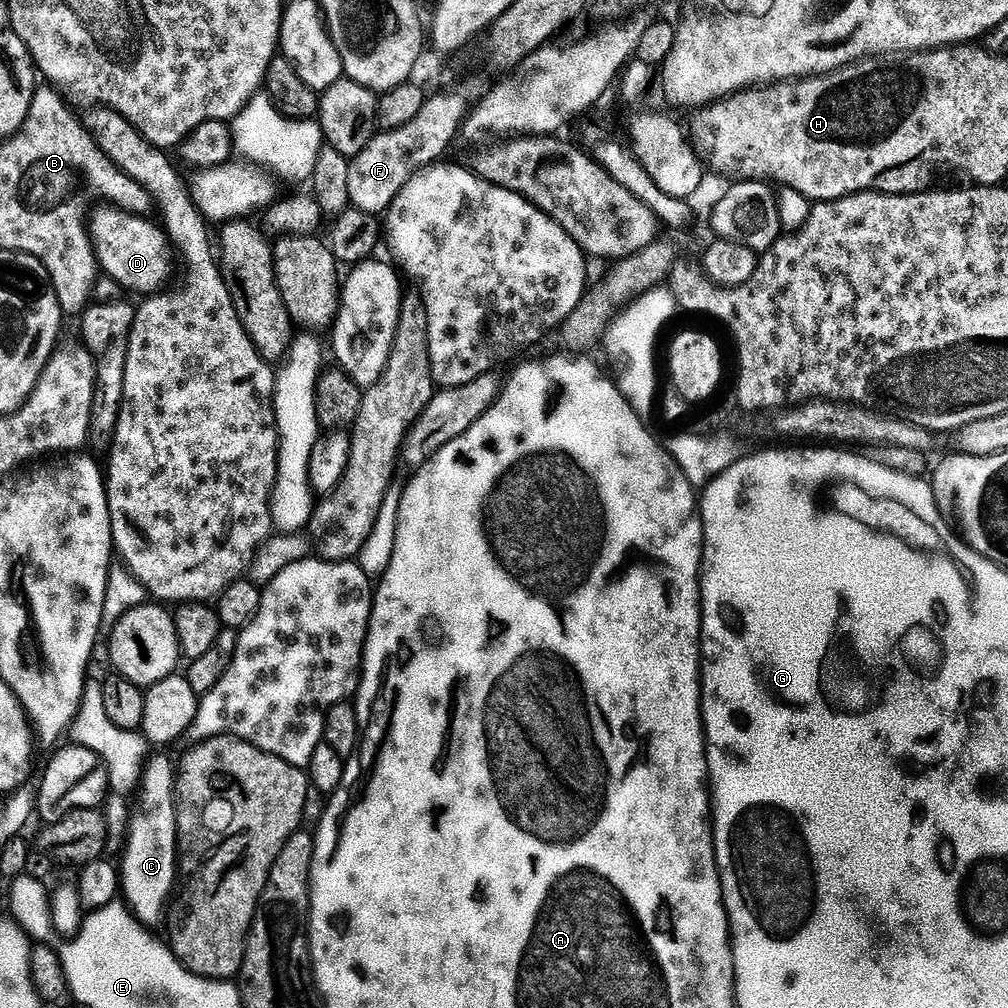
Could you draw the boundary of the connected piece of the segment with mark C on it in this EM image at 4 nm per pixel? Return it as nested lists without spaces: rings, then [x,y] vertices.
[[[149,763],[146,774],[156,780],[141,789],[140,809],[132,816],[128,850],[124,854],[124,866],[122,864],[122,896],[133,915],[142,924],[152,926],[159,916],[161,919],[165,915],[166,903],[178,878],[178,845],[173,769]]]

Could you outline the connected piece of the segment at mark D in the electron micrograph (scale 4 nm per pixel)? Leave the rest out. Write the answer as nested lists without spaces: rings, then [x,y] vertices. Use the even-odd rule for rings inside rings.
[[[111,206],[101,207],[101,212],[90,222],[99,267],[112,280],[117,280],[132,292],[156,294],[172,276],[174,249],[163,227],[155,228],[151,219],[141,218]]]

